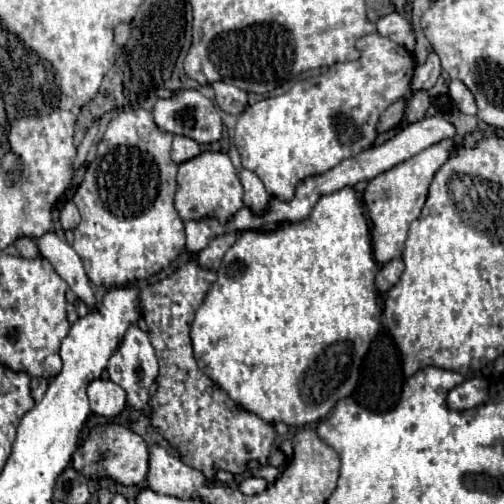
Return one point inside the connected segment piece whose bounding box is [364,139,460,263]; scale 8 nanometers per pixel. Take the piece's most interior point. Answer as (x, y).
(394, 199)

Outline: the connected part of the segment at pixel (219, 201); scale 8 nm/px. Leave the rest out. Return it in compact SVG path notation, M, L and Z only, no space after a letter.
M204 151L198 157L184 161L178 167L178 191L176 191L176 211L182 221L204 219L204 215L216 215L216 219L232 219L232 215L242 207L242 185L226 153Z

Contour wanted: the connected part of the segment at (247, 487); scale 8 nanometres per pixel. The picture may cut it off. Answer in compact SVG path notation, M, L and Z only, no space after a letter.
M248 477L248 479L244 479L238 487L240 487L240 491L242 491L244 495L258 495L258 493L264 493L264 491L266 491L268 483L266 483L266 479L262 479L262 477Z

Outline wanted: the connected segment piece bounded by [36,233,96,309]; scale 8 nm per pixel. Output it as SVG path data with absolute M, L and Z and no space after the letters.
M46 233L42 235L36 245L40 247L40 253L44 259L48 259L52 263L52 267L56 269L56 273L68 283L68 287L72 289L72 293L88 305L88 309L96 309L96 299L90 287L90 281L86 277L86 271L82 267L80 257L76 255L76 251L66 243L60 241L56 237L56 233Z

